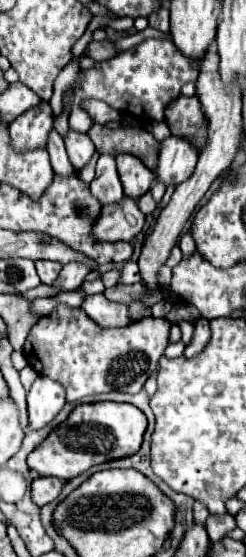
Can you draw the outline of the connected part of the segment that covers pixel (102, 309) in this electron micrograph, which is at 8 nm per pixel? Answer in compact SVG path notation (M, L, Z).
M104 294L86 296L82 302L82 310L102 328L128 324L128 308L124 304L112 304L110 300L104 298Z

